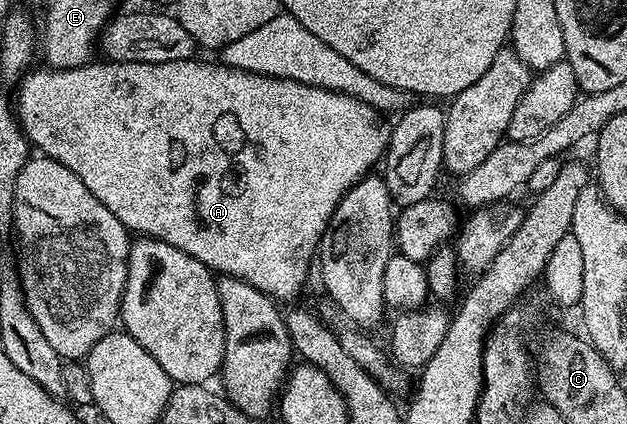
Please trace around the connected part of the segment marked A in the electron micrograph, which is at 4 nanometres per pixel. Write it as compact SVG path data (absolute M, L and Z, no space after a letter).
M197 57L172 60L164 64L98 61L91 60L85 66L67 70L34 68L22 75L17 87L19 90L18 102L16 98L16 117L31 147L38 149L39 146L42 149L39 151L45 157L56 160L64 164L64 168L76 172L84 188L88 188L88 192L92 192L92 196L96 196L96 200L100 200L100 204L104 204L104 208L108 208L108 212L112 212L116 220L120 220L120 224L126 226L127 231L138 236L159 238L161 242L172 244L180 248L180 252L188 252L188 256L200 260L200 264L204 264L215 275L227 274L244 280L252 284L252 288L275 300L294 298L298 293L303 293L309 262L317 255L318 243L322 240L322 233L330 222L332 212L336 212L342 197L360 179L367 177L377 162L379 165L383 161L386 145L390 143L391 127L388 122L386 126L387 119L368 104L350 95L298 83L292 79L253 74L219 64L217 61L198 62Z

